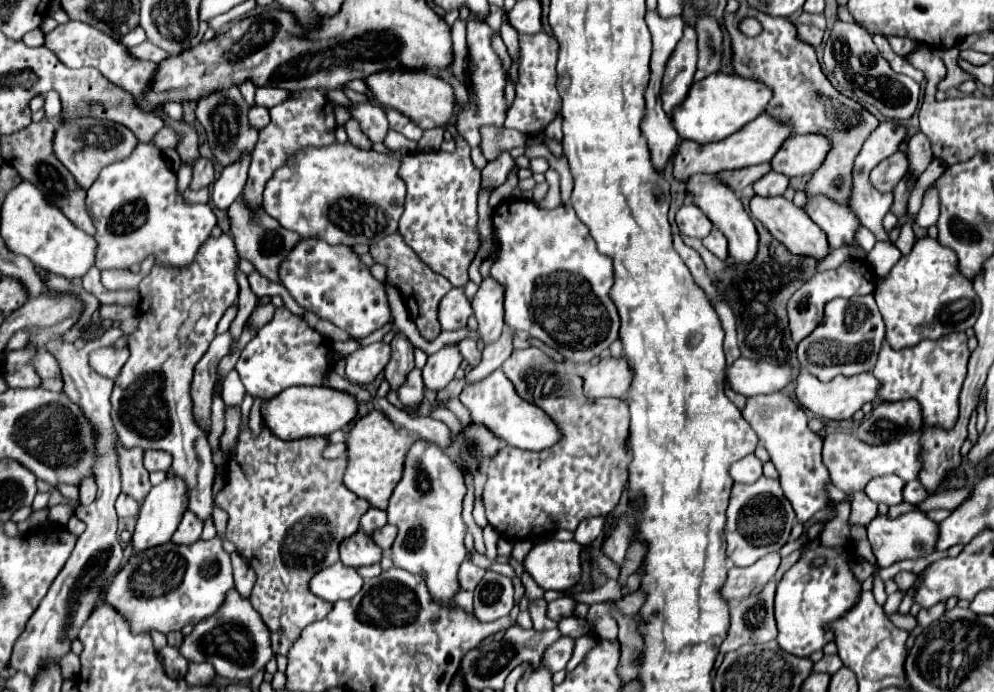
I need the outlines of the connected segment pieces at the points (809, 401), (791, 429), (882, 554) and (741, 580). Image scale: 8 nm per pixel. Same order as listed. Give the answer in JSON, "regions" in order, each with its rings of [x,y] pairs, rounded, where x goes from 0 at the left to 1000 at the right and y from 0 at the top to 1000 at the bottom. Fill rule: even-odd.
{"regions":[[[[805,538],[801,546],[801,575],[805,587],[815,592],[819,601],[825,601],[829,607],[853,607],[859,595],[867,590],[867,584],[881,578],[881,546],[877,540],[861,540],[861,543],[841,543],[835,552],[825,552],[821,543],[813,538]]],[[[757,572],[746,595],[748,607],[759,618],[765,639],[773,650],[779,673],[785,682],[785,699],[789,717],[797,725],[803,754],[815,751],[823,737],[831,734],[833,714],[829,708],[833,697],[833,679],[827,668],[827,633],[819,627],[811,613],[811,598],[793,572]]],[[[924,737],[915,740],[915,743],[909,743],[901,751],[893,751],[893,746],[881,746],[873,757],[873,780],[875,780],[877,798],[883,809],[883,818],[893,821],[893,818],[897,818],[901,812],[907,812],[907,809],[922,809],[922,806],[936,803],[942,792],[944,757],[938,754],[934,746],[930,746]]],[[[775,798],[773,803],[765,806],[761,815],[753,821],[736,821],[732,827],[732,838],[726,850],[726,858],[732,867],[744,867],[757,855],[757,850],[769,847],[775,835],[779,835],[785,818],[785,801]]]]}

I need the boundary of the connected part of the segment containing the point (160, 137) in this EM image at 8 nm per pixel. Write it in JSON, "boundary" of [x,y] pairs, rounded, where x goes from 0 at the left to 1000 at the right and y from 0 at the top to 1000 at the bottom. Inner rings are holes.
{"boundary":[[[165,182],[157,197],[155,197],[155,208],[161,214],[161,217],[167,217],[167,214],[177,214],[181,208],[181,194],[171,185],[171,182]]]}

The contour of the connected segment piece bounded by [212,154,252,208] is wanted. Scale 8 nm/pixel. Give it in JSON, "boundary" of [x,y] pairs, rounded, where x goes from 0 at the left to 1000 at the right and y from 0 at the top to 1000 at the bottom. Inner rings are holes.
{"boundary":[[[252,223],[243,225],[237,237],[229,237],[223,246],[223,254],[215,263],[213,272],[213,292],[217,301],[229,301],[245,275],[249,243],[252,243]]]}

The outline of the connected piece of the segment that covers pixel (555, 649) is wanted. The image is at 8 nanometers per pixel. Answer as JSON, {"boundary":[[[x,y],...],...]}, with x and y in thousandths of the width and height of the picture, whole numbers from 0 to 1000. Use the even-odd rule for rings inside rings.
{"boundary":[[[565,919],[559,931],[555,931],[555,936],[551,936],[551,942],[547,942],[547,962],[551,962],[555,971],[567,968],[569,960],[573,957],[577,942],[577,922]]]}

